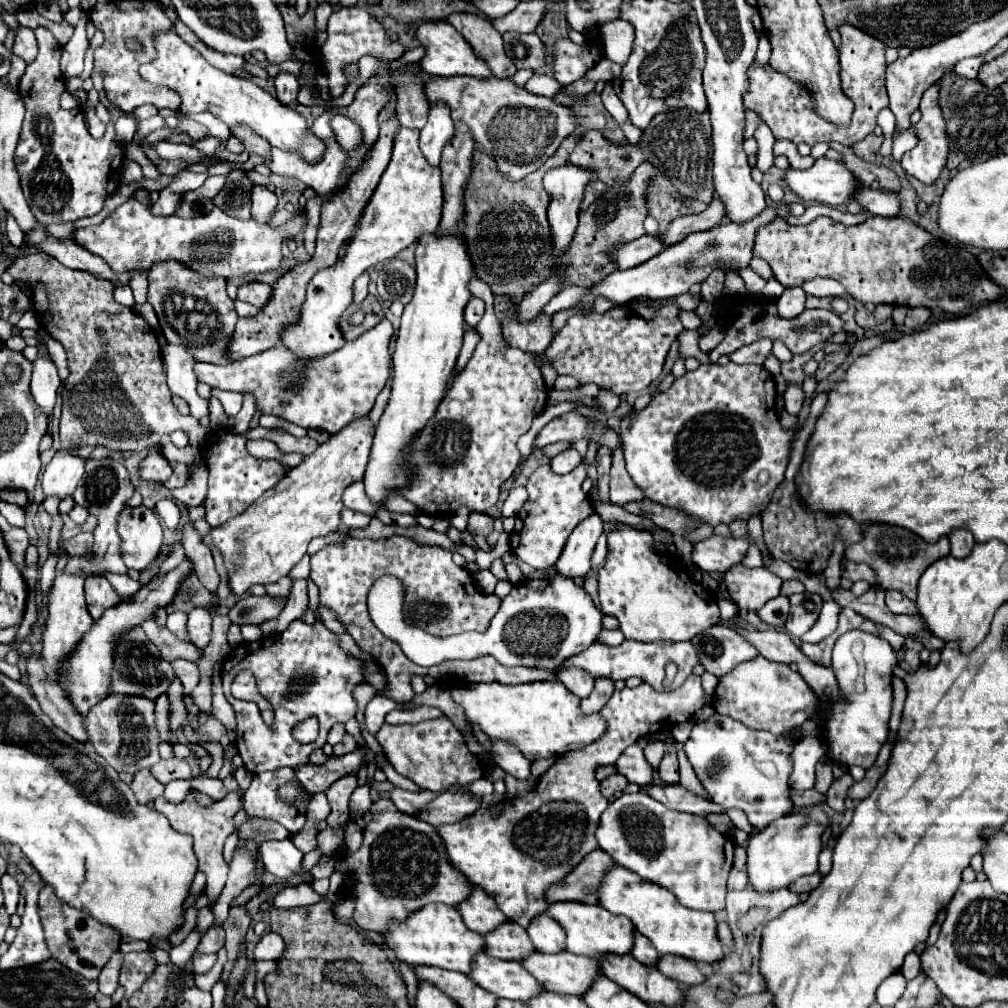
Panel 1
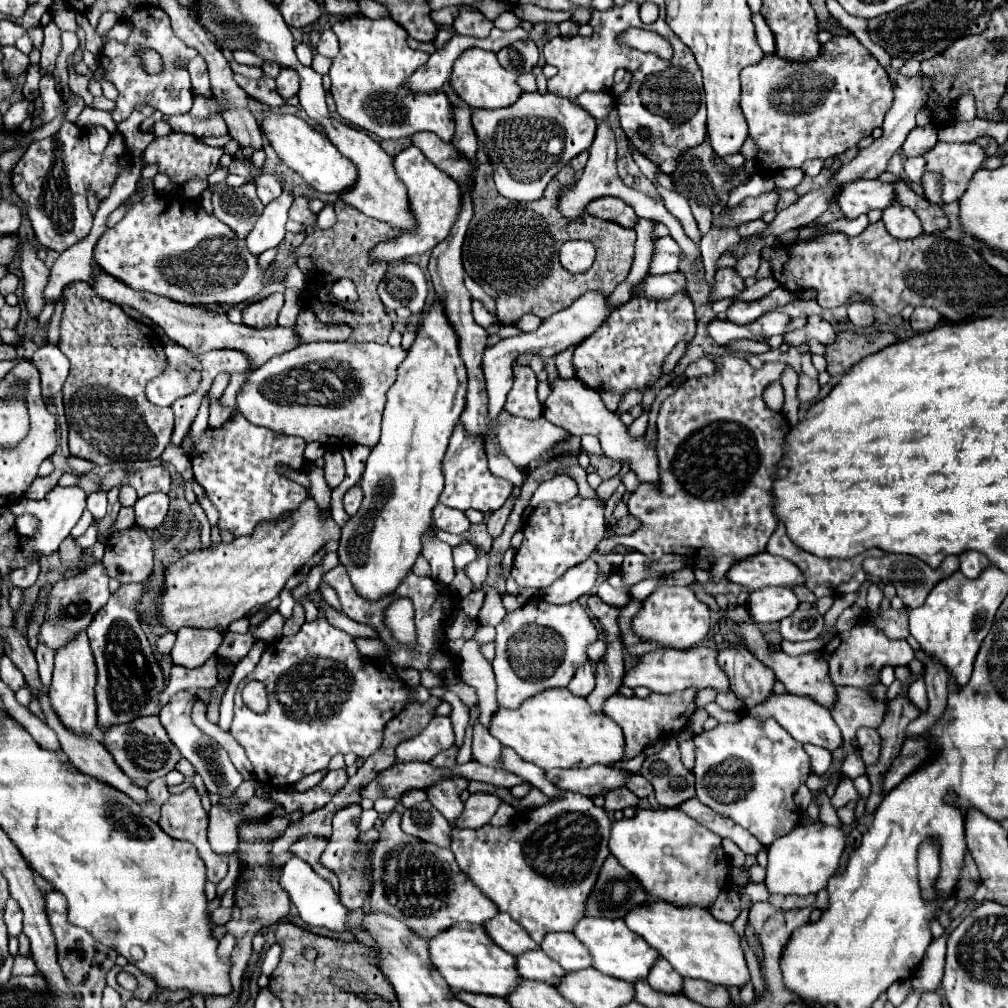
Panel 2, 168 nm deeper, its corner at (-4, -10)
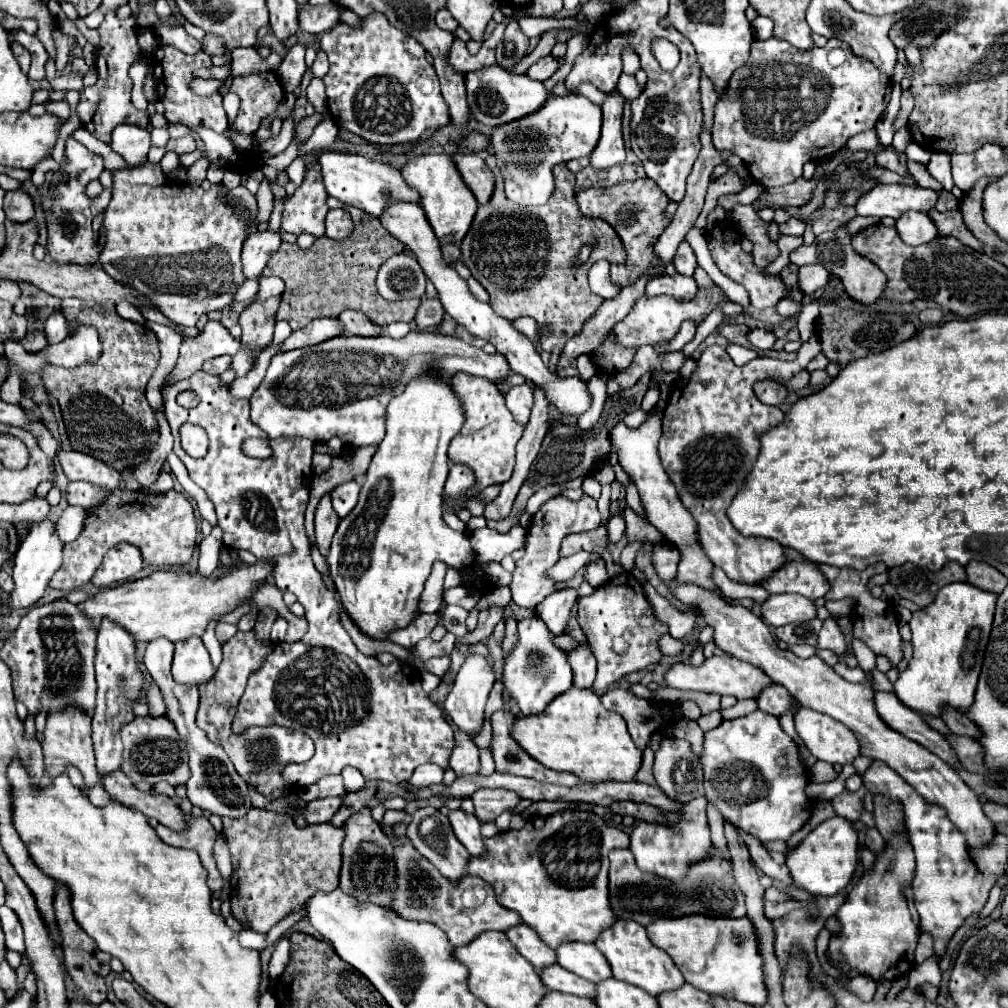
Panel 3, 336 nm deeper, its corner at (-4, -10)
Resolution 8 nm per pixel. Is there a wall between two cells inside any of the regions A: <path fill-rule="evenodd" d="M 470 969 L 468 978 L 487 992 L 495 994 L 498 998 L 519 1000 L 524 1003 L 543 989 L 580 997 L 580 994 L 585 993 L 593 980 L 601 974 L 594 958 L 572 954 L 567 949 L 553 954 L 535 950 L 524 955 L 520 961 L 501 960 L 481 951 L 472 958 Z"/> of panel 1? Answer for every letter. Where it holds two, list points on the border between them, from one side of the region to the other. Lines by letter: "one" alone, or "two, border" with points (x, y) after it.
A: two, border (520, 961), (519, 964), (544, 988)

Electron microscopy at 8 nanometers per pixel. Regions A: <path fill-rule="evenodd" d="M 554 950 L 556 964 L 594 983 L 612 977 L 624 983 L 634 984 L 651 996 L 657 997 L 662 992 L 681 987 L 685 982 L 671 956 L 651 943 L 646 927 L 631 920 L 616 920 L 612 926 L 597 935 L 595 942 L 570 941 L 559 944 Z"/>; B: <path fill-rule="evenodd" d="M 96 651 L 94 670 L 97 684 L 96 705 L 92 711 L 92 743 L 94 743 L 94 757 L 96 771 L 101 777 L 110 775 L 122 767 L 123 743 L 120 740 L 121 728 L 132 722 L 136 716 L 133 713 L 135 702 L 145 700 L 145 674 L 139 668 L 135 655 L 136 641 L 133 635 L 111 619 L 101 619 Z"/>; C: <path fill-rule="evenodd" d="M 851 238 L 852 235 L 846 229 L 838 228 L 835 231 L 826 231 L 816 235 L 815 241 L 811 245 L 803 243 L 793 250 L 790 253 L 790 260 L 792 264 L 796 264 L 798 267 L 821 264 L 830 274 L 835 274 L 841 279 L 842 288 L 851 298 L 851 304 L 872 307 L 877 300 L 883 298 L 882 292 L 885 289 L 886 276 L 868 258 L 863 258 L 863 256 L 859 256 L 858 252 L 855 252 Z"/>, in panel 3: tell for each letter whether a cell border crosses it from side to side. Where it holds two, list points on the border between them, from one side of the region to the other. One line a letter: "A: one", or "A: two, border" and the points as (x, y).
A: two, border (591, 943), (606, 960), (612, 976)
B: one
C: one

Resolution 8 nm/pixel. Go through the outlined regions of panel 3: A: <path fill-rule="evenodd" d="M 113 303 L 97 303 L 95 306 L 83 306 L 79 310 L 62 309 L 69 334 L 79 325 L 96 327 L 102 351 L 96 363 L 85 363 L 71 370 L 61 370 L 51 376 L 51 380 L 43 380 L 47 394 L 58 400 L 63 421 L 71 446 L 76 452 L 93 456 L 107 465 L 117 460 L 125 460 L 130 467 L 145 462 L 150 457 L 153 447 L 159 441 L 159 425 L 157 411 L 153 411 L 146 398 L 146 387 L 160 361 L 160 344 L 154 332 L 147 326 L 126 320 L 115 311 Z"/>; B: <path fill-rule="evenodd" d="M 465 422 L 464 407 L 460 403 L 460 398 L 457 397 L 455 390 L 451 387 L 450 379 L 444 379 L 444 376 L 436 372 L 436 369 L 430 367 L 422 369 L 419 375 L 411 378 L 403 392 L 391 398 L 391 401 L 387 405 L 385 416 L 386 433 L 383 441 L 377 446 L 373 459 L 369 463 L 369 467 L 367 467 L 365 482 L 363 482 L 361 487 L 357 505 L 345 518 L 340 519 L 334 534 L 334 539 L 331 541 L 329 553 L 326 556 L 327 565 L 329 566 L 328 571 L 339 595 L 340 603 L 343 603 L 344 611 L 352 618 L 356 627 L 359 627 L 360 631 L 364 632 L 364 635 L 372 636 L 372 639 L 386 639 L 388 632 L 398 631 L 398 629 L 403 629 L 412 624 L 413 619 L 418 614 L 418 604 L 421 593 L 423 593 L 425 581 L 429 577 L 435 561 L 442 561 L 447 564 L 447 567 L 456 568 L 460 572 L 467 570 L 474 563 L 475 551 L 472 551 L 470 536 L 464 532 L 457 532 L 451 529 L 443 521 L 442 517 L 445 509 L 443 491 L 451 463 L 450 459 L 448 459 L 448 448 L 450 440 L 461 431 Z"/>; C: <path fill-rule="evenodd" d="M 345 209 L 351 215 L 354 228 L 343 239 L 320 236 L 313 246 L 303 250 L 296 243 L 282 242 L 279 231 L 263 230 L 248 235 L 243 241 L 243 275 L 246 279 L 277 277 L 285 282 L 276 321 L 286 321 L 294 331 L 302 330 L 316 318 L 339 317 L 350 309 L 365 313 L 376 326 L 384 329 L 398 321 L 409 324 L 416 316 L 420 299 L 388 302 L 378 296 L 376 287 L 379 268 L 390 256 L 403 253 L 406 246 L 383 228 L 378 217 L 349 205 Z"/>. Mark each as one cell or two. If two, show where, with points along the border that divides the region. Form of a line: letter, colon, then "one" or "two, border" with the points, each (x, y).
A: one
B: one
C: two, border (282, 242), (266, 262), (260, 272), (261, 275)

